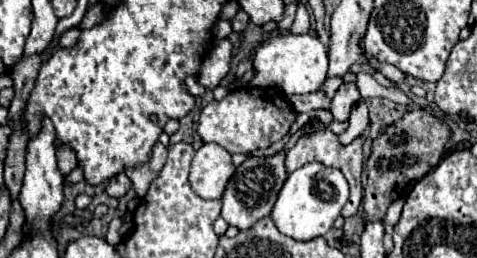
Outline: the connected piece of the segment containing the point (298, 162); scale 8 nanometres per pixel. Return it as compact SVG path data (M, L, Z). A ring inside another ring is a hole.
M318 130L314 132L312 136L306 136L306 138L300 138L296 142L296 146L288 152L288 160L286 160L286 168L288 172L294 172L298 170L300 166L308 164L308 162L320 162L324 166L330 166L330 168L338 168L342 170L342 174L346 176L348 184L350 184L350 198L348 202L344 204L342 208L342 216L344 218L350 218L358 212L358 206L360 206L360 200L362 200L362 186L360 186L360 176L362 176L362 162L364 162L364 154L362 154L362 144L364 144L364 138L358 136L356 140L352 140L350 144L340 144L338 142L338 136L330 130Z

